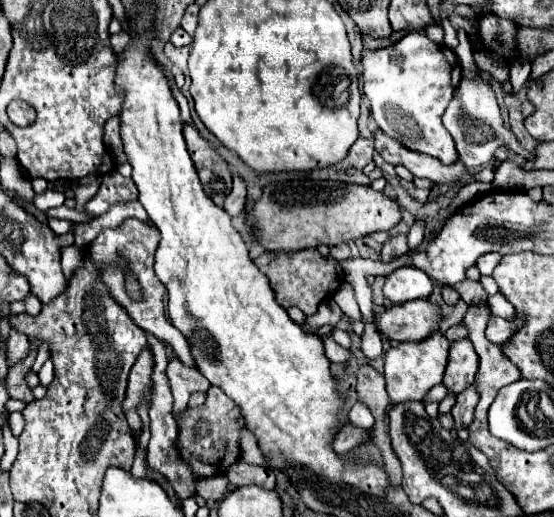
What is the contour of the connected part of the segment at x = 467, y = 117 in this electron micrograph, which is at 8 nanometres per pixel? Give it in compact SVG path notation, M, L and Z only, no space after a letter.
M462 78L462 82L458 84L458 88L454 92L454 100L446 108L442 120L444 120L446 130L452 134L454 142L456 142L456 150L460 154L460 160L466 166L482 166L482 164L490 162L494 158L494 150L504 144L510 146L514 152L530 158L530 154L524 152L522 146L518 144L516 136L504 128L494 92L490 90L490 86L482 78L478 78L478 80Z

